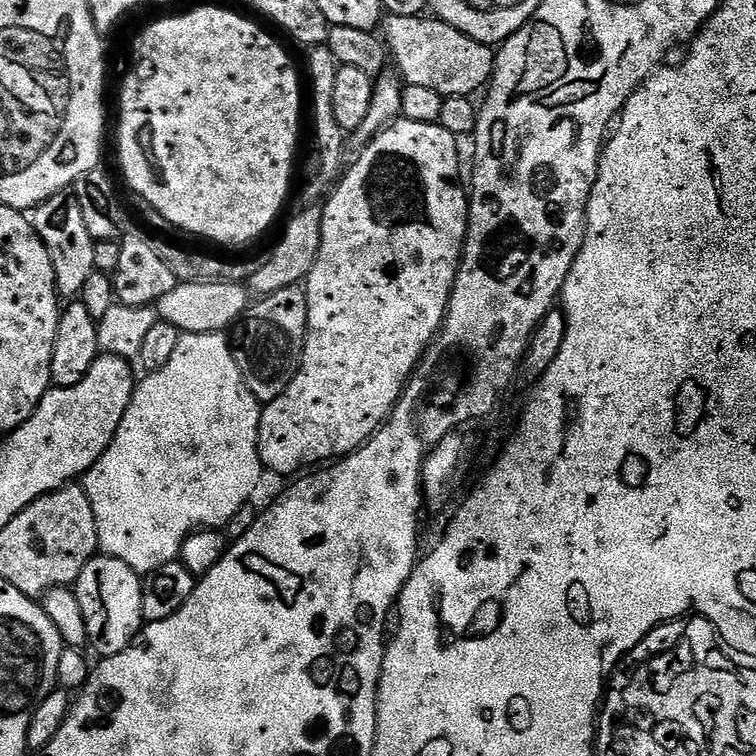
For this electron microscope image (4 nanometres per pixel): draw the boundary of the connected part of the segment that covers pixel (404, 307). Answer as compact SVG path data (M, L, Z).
M397 118L382 129L355 157L352 165L339 177L338 183L331 189L332 197L322 211L322 242L320 253L310 270L306 281L308 294L308 333L304 343L304 353L300 359L300 368L294 374L290 386L278 398L263 405L258 426L258 454L260 463L269 473L291 477L305 471L304 464L316 466L321 462L335 462L341 456L349 456L358 451L379 428L387 422L388 415L396 407L400 395L408 386L417 364L424 358L425 352L437 339L436 331L443 329L456 287L456 273L460 271L460 262L464 254L464 242L468 239L468 201L469 193L456 179L460 176L460 152L456 149L457 137L451 136L439 123L410 122Z

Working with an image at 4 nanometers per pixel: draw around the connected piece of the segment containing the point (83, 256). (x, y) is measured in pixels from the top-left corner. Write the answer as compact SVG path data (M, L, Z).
M65 190L54 194L35 208L30 219L46 250L50 250L50 262L54 262L57 292L64 298L79 297L86 278L96 271L94 246L98 241L92 237L90 230L86 230L86 218L82 218L82 206L78 206L75 191Z

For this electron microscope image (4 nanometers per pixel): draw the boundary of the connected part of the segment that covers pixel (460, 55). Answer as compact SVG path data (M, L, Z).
M388 16L382 24L382 40L387 47L387 55L391 63L396 63L395 71L404 84L427 86L429 90L438 90L445 98L449 96L471 97L485 87L492 79L492 71L496 65L496 52L489 45L478 42L450 26L446 22L423 16Z

